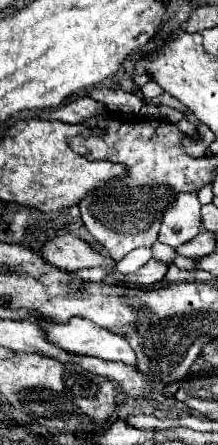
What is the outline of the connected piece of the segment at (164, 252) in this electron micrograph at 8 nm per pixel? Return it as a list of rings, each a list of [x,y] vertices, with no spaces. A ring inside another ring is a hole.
[[[156,241],[152,245],[152,257],[160,263],[166,263],[166,265],[172,265],[174,259],[176,259],[176,249],[172,249],[170,245],[164,245],[160,241]]]

